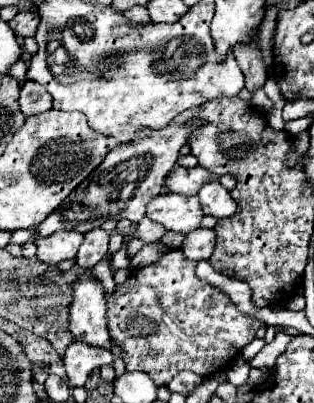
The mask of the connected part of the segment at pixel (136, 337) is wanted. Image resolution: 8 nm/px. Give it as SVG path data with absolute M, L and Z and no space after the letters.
M175 249L161 261L133 271L123 285L117 285L115 293L107 293L107 327L111 337L123 349L125 367L129 371L145 371L157 387L169 385L169 381L181 371L193 371L201 377L225 371L241 349L255 339L257 329L263 327L261 321L239 313L223 291L197 279L193 269L195 261L187 259L179 249Z

